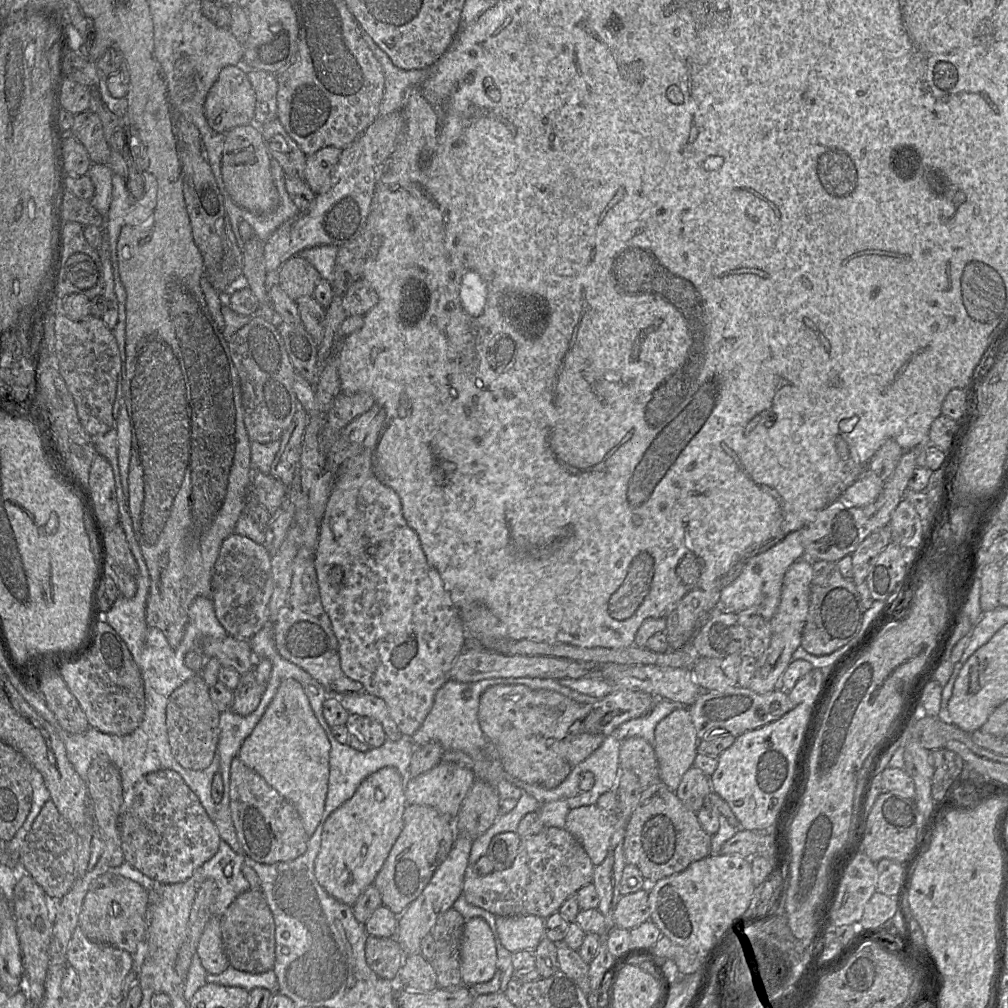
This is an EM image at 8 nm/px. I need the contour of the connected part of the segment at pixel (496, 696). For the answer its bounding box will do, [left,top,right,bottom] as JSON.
[478,684,656,789]

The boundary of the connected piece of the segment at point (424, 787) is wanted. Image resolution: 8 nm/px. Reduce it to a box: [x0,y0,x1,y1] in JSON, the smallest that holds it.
[406,761,476,819]

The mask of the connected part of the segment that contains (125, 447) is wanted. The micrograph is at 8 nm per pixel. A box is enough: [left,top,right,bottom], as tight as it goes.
[115,404,131,500]

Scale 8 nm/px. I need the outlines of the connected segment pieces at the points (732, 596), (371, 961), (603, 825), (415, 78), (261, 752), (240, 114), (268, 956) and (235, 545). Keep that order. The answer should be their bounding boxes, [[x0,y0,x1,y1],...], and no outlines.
[[713,532,803,623],[365,935,404,980],[565,804,614,867],[363,32,431,116],[238,678,330,837],[204,65,256,133],[221,889,276,973],[211,533,272,640]]

